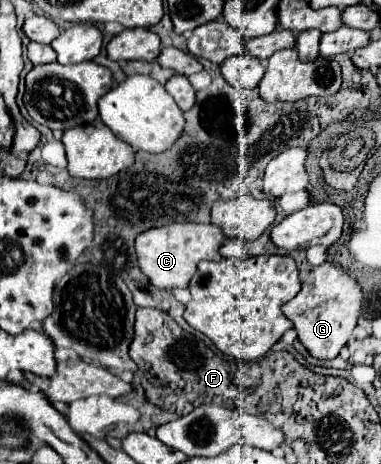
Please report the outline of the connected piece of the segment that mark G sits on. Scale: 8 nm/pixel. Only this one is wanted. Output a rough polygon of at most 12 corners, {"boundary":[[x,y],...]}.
{"boundary":[[340,266],[310,270],[284,316],[318,360],[352,336],[358,282]]}

